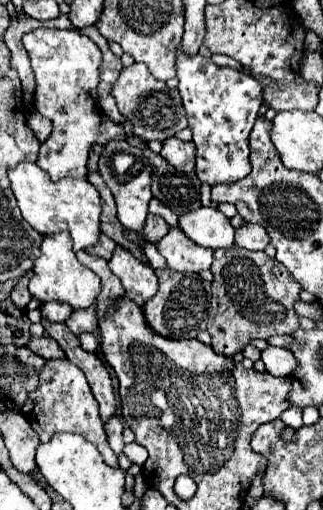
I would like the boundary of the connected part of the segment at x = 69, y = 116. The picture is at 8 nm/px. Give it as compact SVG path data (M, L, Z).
M37 28L23 36L23 46L29 54L31 68L35 72L35 108L53 122L51 136L41 144L37 164L53 182L73 176L87 176L87 160L91 146L105 146L111 140L127 138L123 126L115 124L101 108L97 84L101 52L97 44L75 32L57 28Z

